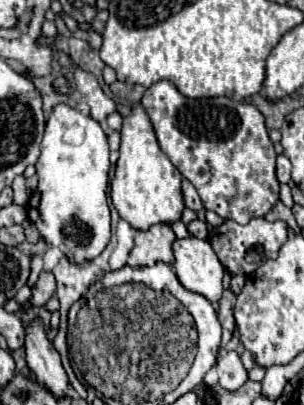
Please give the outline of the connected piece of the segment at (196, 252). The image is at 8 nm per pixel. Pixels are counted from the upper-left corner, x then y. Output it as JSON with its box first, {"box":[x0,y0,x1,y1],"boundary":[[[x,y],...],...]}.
{"box":[174,238,224,304],"boundary":[[[186,238],[174,242],[174,270],[180,284],[196,294],[202,294],[212,304],[222,298],[222,274],[224,266],[214,254],[208,240]]]}

